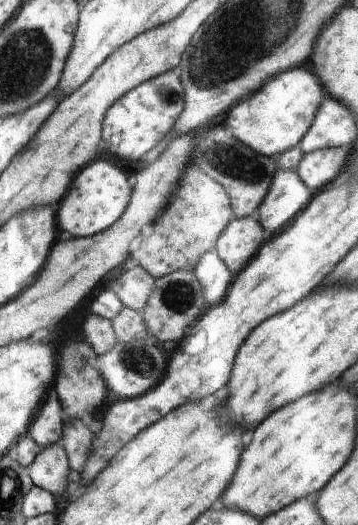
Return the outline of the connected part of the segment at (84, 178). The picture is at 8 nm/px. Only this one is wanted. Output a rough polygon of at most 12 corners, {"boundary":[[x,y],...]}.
{"boundary":[[111,162],[76,176],[58,208],[77,236],[109,230],[133,186]]}

